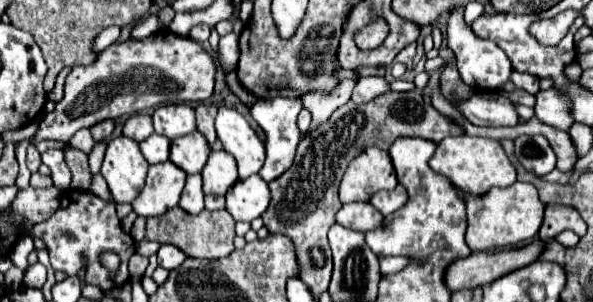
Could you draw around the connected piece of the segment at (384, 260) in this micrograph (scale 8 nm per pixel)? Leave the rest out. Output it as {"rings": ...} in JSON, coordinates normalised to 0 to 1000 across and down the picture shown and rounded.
{"rings":[[[639,848],[639,868],[642,868],[642,907],[666,907],[673,901],[676,887],[686,881],[686,854],[680,861],[680,848]]]}

